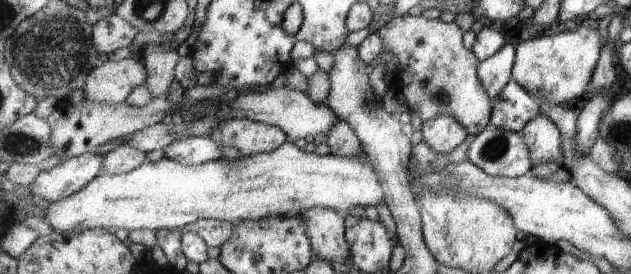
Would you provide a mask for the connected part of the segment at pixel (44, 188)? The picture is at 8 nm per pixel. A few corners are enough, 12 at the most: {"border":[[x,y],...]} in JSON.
{"border":[[96,152],[63,160],[29,186],[50,203],[73,196],[103,172]]}

